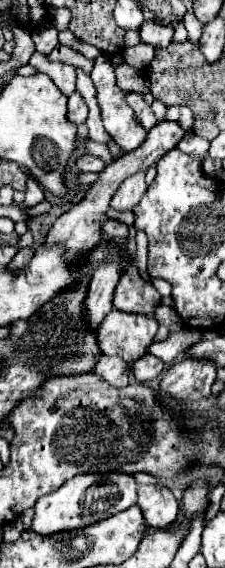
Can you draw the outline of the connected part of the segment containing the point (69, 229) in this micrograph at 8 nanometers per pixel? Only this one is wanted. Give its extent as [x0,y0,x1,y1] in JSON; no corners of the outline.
[42,120,188,272]

